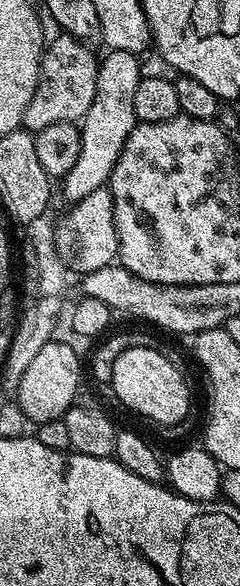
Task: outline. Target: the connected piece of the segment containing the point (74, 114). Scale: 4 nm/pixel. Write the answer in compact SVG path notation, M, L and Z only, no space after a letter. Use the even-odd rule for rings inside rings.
M56 35L47 42L46 48L40 59L40 78L36 84L34 95L24 112L22 122L23 128L29 133L35 134L42 131L42 127L51 127L54 123L79 122L90 111L90 103L94 103L94 91L98 83L98 57L92 54L89 46L83 45L80 41L74 40L67 35Z

